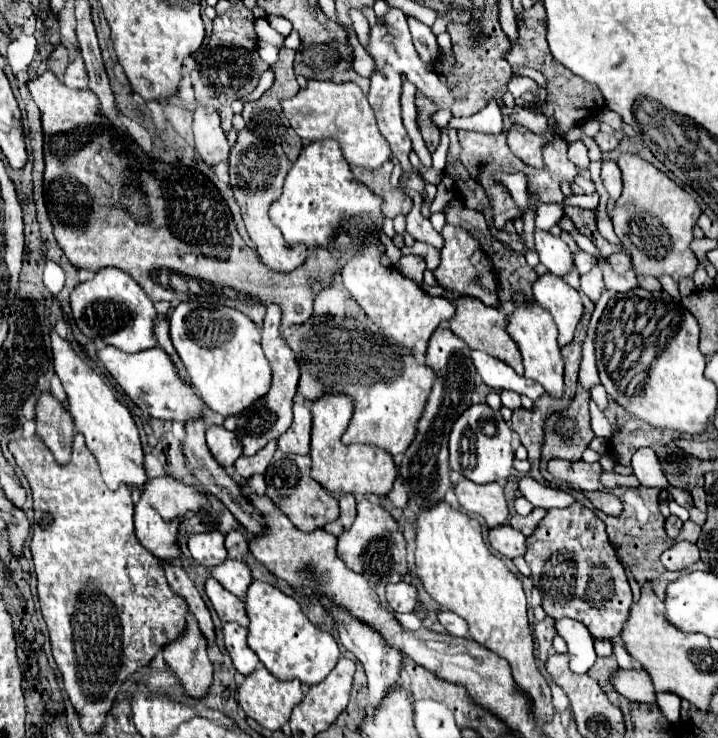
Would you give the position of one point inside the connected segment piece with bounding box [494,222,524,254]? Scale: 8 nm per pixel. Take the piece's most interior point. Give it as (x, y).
(508, 235)

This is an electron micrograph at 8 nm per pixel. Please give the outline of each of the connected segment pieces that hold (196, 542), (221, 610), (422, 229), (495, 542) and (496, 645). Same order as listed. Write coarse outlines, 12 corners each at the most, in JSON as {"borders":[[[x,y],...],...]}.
{"borders":[[[218,530],[192,534],[188,550],[206,568],[227,558]],[[214,578],[208,594],[220,620],[248,626],[244,602],[230,596]],[[410,194],[416,202],[406,216],[406,230],[414,240],[442,248],[442,236],[432,228],[428,218],[420,214],[420,196]],[[502,524],[490,530],[490,546],[506,558],[526,554],[526,536]],[[440,500],[418,514],[418,578],[508,660],[534,716],[554,714],[522,582],[480,522]]]}

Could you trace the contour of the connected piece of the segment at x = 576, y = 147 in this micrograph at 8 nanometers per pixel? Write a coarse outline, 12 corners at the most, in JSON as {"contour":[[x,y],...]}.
{"contour":[[582,140],[570,144],[568,156],[580,170],[588,170],[588,148]]}

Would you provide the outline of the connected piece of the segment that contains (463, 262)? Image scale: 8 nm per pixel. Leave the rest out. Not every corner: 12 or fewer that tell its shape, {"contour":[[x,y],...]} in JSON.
{"contour":[[442,230],[438,286],[498,306],[498,278],[478,238]]}

